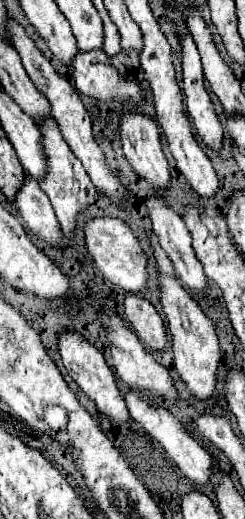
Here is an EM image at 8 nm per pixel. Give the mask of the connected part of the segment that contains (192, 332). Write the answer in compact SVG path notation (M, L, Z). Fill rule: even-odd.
M152 237L152 247L154 247L154 255L158 261L158 273L160 273L160 299L164 305L164 313L168 319L168 329L172 333L172 349L174 349L174 367L180 375L180 379L188 385L190 393L206 403L208 399L214 397L214 387L216 387L216 375L218 375L218 367L220 367L220 359L222 359L222 351L220 351L220 343L214 331L212 321L202 313L200 305L192 299L192 295L180 285L180 281L176 281L172 265L168 261L168 255L160 249L158 239Z

